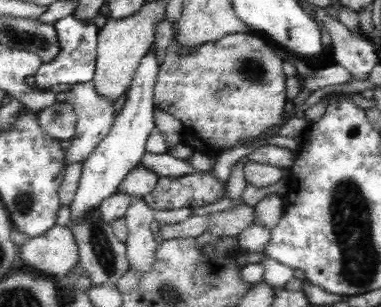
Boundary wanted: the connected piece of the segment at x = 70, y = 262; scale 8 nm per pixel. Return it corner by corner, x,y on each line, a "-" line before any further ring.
55,224
45,234
29,238
20,247
18,258
22,266
33,267
51,279
59,279
77,263
80,263
79,248
69,225

